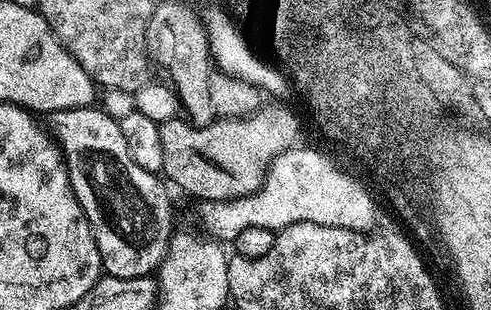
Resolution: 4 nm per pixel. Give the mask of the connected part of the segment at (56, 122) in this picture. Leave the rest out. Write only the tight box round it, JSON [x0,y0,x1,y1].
[47,105,175,278]

